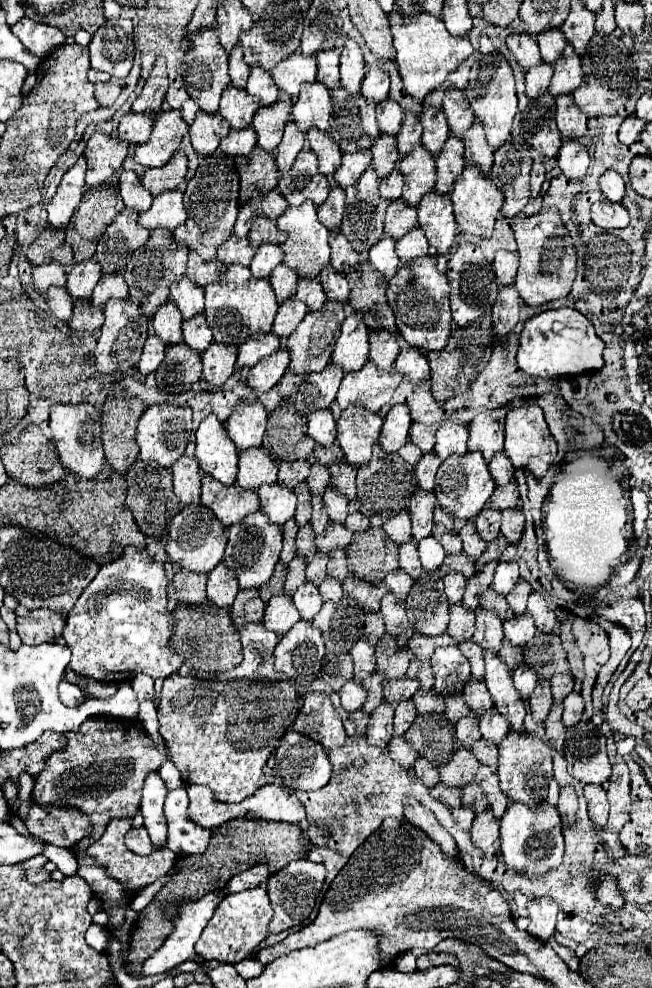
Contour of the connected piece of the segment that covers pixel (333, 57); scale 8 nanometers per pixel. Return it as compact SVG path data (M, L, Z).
M330 49L330 51L320 51L316 53L316 61L318 61L318 81L324 83L330 91L334 87L340 85L340 75L338 75L338 51Z

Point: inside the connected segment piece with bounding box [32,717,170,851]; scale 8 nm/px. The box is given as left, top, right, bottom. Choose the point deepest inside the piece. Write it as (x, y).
(101, 770)

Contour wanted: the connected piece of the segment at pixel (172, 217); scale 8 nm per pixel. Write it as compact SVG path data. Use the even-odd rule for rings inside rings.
M162 191L162 195L154 197L154 203L148 211L140 213L138 223L150 231L154 229L170 229L174 231L178 225L186 221L186 209L182 201L182 191Z

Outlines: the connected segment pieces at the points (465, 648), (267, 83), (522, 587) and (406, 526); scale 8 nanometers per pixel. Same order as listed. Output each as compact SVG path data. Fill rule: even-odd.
M472 639L460 641L458 647L468 657L470 665L472 665L472 675L474 677L482 677L484 675L484 655L482 655L482 647L478 647Z
M262 67L252 69L252 73L248 77L246 91L250 95L256 95L262 105L272 105L276 101L276 97L278 97L278 87L276 87L272 75L262 71Z
M520 579L518 585L514 585L514 589L510 591L510 595L506 595L508 605L510 605L510 609L514 611L514 615L522 615L522 613L526 611L526 601L528 601L530 591L532 591L530 583L526 583L526 581Z
M404 509L398 515L386 519L382 527L390 535L390 539L394 543L398 543L398 545L402 545L402 543L406 543L406 541L412 539L412 533L410 533L412 523L410 523L410 511L408 509Z

